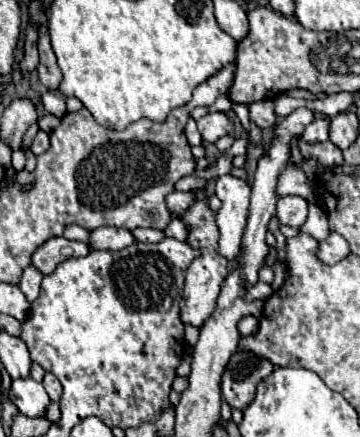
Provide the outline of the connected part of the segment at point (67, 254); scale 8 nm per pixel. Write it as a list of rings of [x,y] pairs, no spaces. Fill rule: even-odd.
[[[54,236],[48,242],[44,242],[32,256],[32,264],[42,272],[42,274],[52,274],[54,268],[72,258],[72,256],[86,256],[90,252],[88,242],[76,242],[68,240],[64,236]]]

